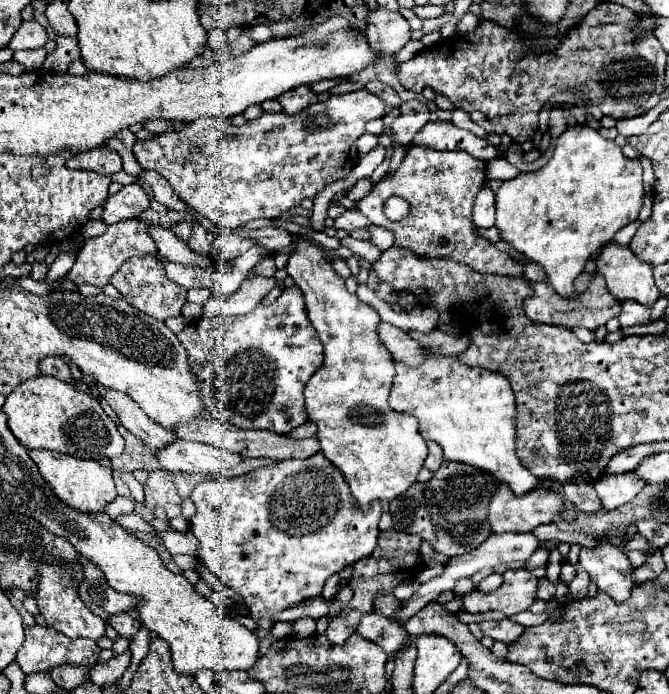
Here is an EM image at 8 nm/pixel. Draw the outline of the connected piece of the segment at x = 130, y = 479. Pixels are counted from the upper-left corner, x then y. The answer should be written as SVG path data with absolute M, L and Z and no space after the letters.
M125 473L125 475L123 475L123 481L129 485L133 499L135 499L135 501L143 501L143 495L145 495L145 493L143 493L143 485L141 485L131 473Z

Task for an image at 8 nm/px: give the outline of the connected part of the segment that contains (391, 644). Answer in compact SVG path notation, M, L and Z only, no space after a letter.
M381 613L365 615L365 619L361 619L361 623L357 625L357 635L377 643L387 653L387 657L395 657L411 643L407 631L393 619L383 617Z

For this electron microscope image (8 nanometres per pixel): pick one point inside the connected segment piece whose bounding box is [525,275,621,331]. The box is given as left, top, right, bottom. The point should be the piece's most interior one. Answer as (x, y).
(595, 307)

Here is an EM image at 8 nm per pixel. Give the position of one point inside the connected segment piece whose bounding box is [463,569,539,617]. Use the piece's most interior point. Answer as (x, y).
(518, 592)

